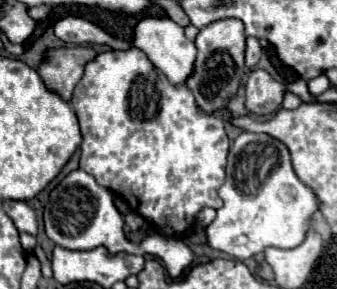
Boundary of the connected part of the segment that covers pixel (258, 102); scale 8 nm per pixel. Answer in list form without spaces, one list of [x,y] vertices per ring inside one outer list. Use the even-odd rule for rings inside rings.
[[[254,69],[246,83],[246,109],[256,115],[268,115],[280,109],[284,91],[292,91],[302,97],[302,101],[314,101],[306,89],[306,81],[298,79],[294,83],[282,85],[274,81],[264,69]]]

